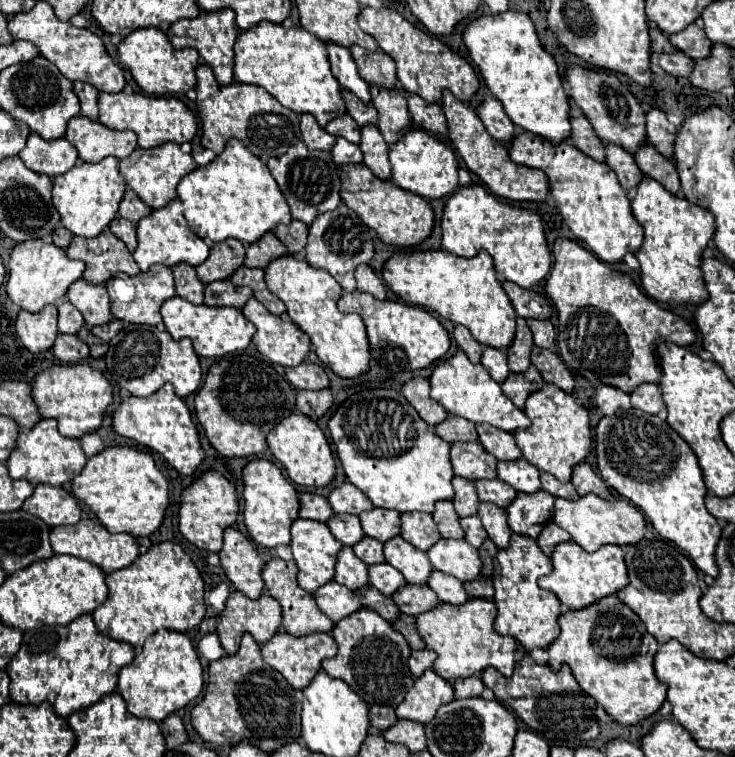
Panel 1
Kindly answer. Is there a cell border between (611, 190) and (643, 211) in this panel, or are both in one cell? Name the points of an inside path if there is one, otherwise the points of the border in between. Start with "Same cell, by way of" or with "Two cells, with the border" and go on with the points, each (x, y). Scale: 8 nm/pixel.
Two cells, with the border (631, 196), (633, 216), (644, 228), (643, 245), (635, 253)

